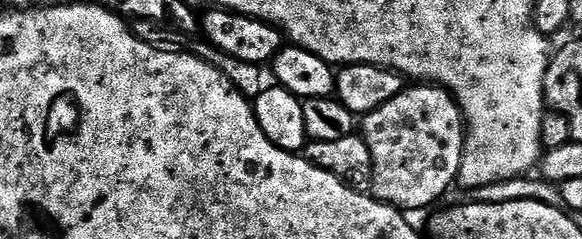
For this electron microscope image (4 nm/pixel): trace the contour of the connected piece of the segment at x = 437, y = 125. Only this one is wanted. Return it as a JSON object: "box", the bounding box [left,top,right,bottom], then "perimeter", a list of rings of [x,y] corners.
{"box":[362,86,466,213],"perimeter":[[[409,86],[398,97],[386,101],[386,105],[363,116],[362,134],[370,149],[370,157],[374,165],[371,194],[375,198],[391,203],[393,207],[405,213],[411,213],[438,202],[447,193],[448,186],[457,182],[466,134],[464,114],[460,112],[460,106],[456,104],[452,94],[443,87]]]}

